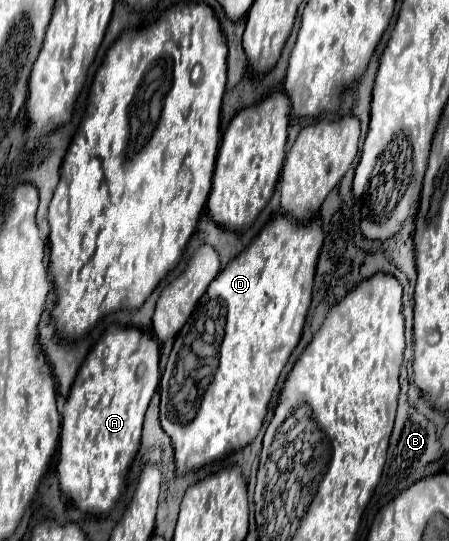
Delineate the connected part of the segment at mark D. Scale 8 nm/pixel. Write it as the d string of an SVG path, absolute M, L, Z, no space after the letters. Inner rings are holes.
M278 216L250 242L250 246L240 252L208 286L202 304L194 310L192 318L184 324L174 342L174 362L188 364L188 384L182 388L180 406L174 410L174 384L160 382L160 424L170 436L176 458L176 474L182 476L188 470L202 468L226 454L232 454L248 446L268 412L268 402L272 398L276 380L288 362L292 350L296 348L306 312L310 306L314 272L318 254L322 248L322 228L318 220L310 224L298 224L288 216ZM220 306L226 306L226 324L220 316Z

